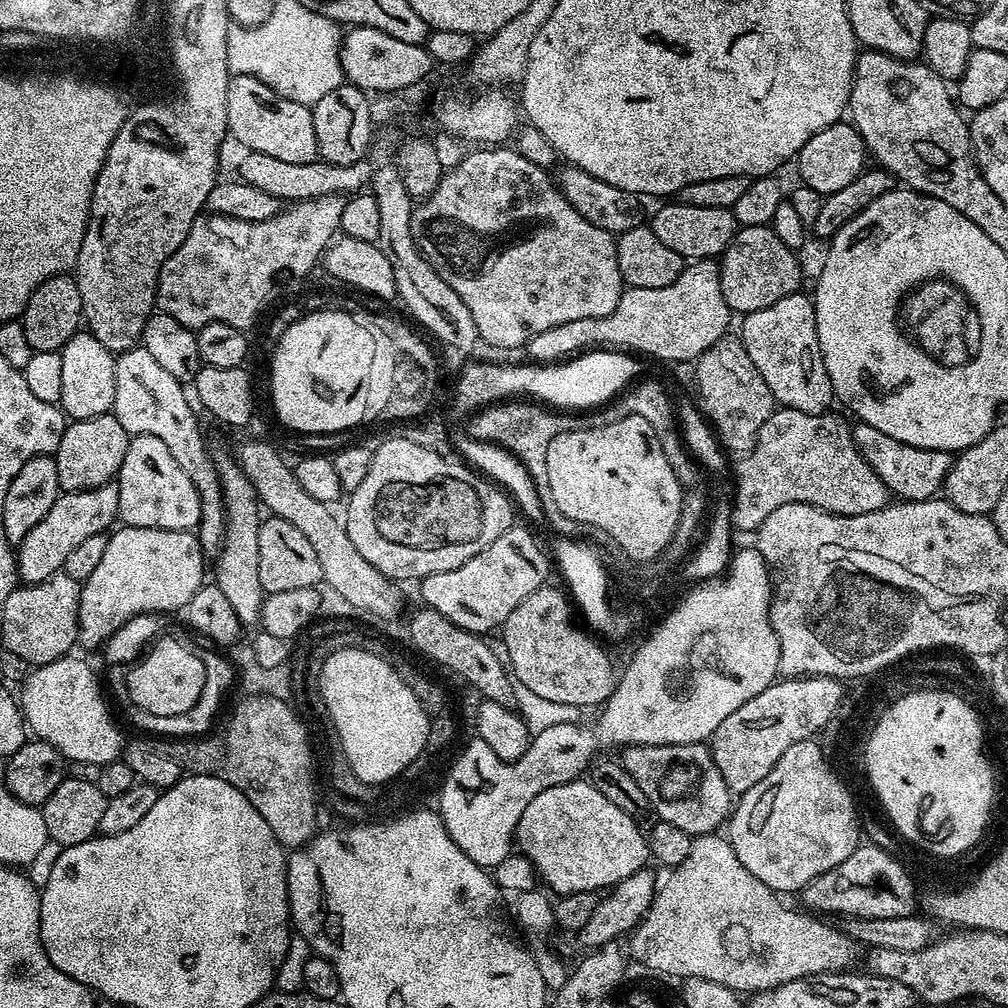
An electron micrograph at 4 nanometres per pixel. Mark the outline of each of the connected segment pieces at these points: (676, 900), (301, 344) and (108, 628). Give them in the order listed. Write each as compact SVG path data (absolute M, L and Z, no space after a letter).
M720 834L693 839L686 860L669 871L657 887L648 912L630 933L630 956L644 968L664 976L680 976L681 981L718 982L737 994L751 994L782 986L824 972L846 972L853 967L858 945L834 924L822 924L807 911L795 912L783 904L770 886L758 882L734 854L732 845Z
M324 308L320 312L306 312L296 317L289 323L282 334L282 338L275 341L272 352L272 404L276 407L276 416L288 428L296 432L344 432L347 428L357 427L360 421L360 408L364 408L364 399L358 398L358 385L364 381L364 372L368 372L368 363L372 357L372 340L368 340L368 332L360 328L360 324L352 324L351 311L339 312L333 308Z
M117 527L109 535L108 545L98 562L94 574L83 581L78 606L79 643L88 648L99 649L105 645L116 630L128 619L144 613L163 614L183 609L194 598L201 584L205 583L204 559L206 553L200 545L199 535L195 531L150 530L149 528Z

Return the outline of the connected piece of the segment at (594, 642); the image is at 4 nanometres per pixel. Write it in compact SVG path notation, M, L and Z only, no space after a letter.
M545 586L534 590L534 594L530 594L530 598L526 598L522 602L518 602L518 606L514 610L514 614L510 614L510 618L506 618L506 622L502 626L502 637L507 647L507 653L509 655L509 662L507 667L510 669L514 680L518 683L522 683L531 690L531 692L538 694L539 697L546 698L547 701L553 701L558 703L566 703L568 706L576 707L581 710L587 710L587 708L592 708L595 706L602 706L610 698L612 691L616 689L616 682L618 679L617 673L614 671L612 673L612 660L610 657L604 653L604 648L599 644L601 641L597 639L591 631L582 629L576 625L576 620L572 617L572 610L574 614L574 604L571 599L563 591L559 592L556 588L551 588L551 586Z

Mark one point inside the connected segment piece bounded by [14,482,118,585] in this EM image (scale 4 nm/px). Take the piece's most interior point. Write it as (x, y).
(75, 516)

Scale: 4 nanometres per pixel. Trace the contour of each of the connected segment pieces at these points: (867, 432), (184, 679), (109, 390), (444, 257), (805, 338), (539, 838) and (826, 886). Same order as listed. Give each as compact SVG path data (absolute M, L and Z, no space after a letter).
M857 423L852 428L852 437L862 458L870 462L874 474L882 478L889 493L904 502L933 499L943 489L946 474L952 469L953 453L898 442L898 438L890 438L890 434L882 434L882 430L874 430L869 424Z
M172 636L162 639L157 639L127 669L129 672L124 684L128 687L129 698L132 699L130 704L132 708L140 708L150 714L186 714L186 710L190 710L190 706L198 702L198 694L202 694L202 686L206 682L204 656L191 652L182 641L175 640Z
M81 330L73 334L66 341L64 347L59 351L62 358L62 398L59 407L69 421L81 420L82 418L98 418L107 416L112 411L114 402L114 370L116 369L116 356L98 338L94 338L92 333Z
M480 146L472 151L476 152L462 157L452 169L449 167L443 173L437 188L413 207L410 230L420 253L428 259L430 266L434 266L434 270L438 270L442 282L446 282L446 286L450 286L450 290L454 290L454 294L458 294L458 298L466 302L466 310L470 310L474 318L477 337L496 348L523 349L528 341L542 334L542 330L550 330L550 326L562 326L562 322L578 322L582 318L602 318L612 313L626 287L618 270L616 236L600 228L595 219L588 219L580 214L560 192L553 177L548 177L549 173L545 169L534 166L534 162L526 162L526 158L522 158L515 147Z
M803 291L790 294L786 298L774 302L774 306L766 306L766 310L754 310L743 317L738 338L743 342L746 354L750 354L750 362L758 366L758 374L770 386L772 397L777 405L794 410L802 410L806 414L818 414L829 411L834 404L832 383L826 374L826 366L822 358L822 350L818 342L816 329L816 306L811 295L804 296Z
M583 778L571 780L562 786L550 786L550 790L542 790L542 794L538 794L538 798L534 798L534 802L530 802L526 810L522 810L514 844L519 855L525 856L532 863L537 877L543 883L545 880L556 891L557 897L610 890L618 882L630 878L630 874L645 867L650 860L648 841L641 825L636 824L630 814L618 810L618 806L610 803L599 790L594 790L591 782Z
M871 842L861 843L860 847L858 847L854 850L854 854L850 854L850 858L846 858L846 862L838 862L838 866L834 866L834 870L826 870L826 874L818 874L818 878L814 878L814 882L810 882L804 888L801 888L798 893L799 899L800 898L804 899L805 905L803 904L803 907L805 909L811 910L813 913L822 914L822 913L818 913L818 912L837 912L837 914L838 914L837 917L840 917L840 918L843 918L846 916L856 916L858 918L902 918L903 916L911 916L911 915L913 915L913 913L915 913L917 911L917 908L918 908L918 884L915 884L915 882L912 881L911 874L908 873L907 870L904 869L903 866L899 864L899 862L901 862L901 861L899 859L897 859L897 857L895 855L893 855L893 853L889 852L888 850L886 850L884 848L880 848L876 844L871 843Z

